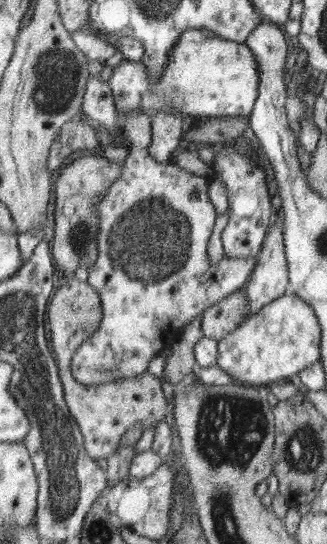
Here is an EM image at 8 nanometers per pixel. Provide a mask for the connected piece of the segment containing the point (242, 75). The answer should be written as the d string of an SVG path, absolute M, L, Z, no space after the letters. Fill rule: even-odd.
M201 28L201 30L186 30L177 40L177 44L171 50L165 70L159 76L150 75L145 68L145 64L139 60L123 59L118 68L113 69L108 85L111 88L113 102L118 109L118 133L113 129L111 136L117 145L130 146L125 143L124 113L127 110L139 110L142 114L147 114L152 120L158 111L169 110L182 116L189 116L194 121L203 117L229 117L250 116L253 111L256 99L259 95L259 67L257 59L251 53L251 49L243 43L229 42L219 38L217 34Z

